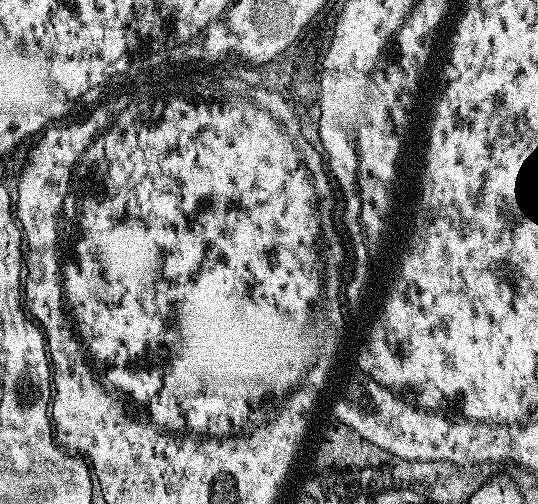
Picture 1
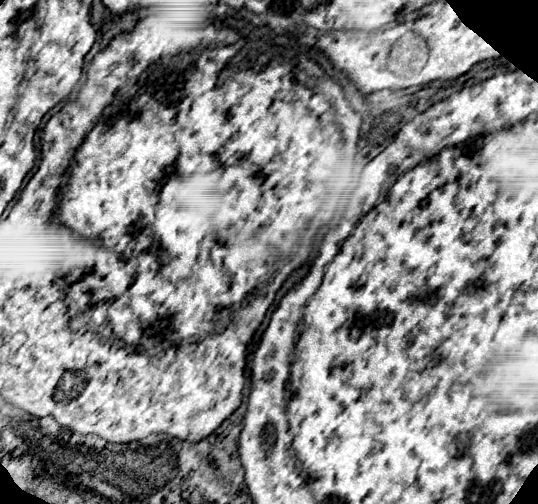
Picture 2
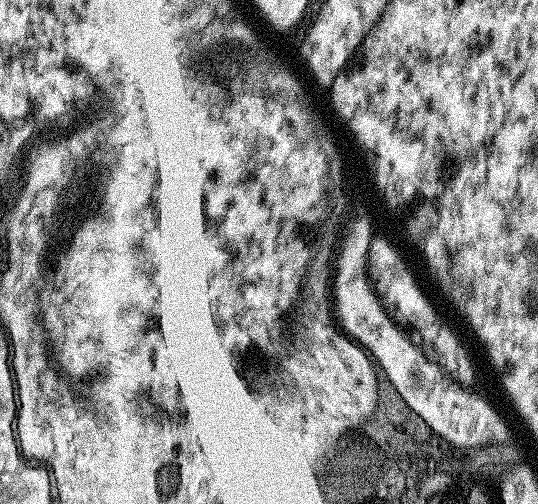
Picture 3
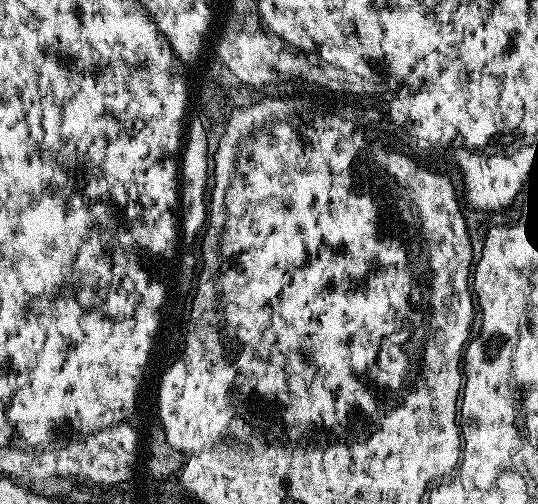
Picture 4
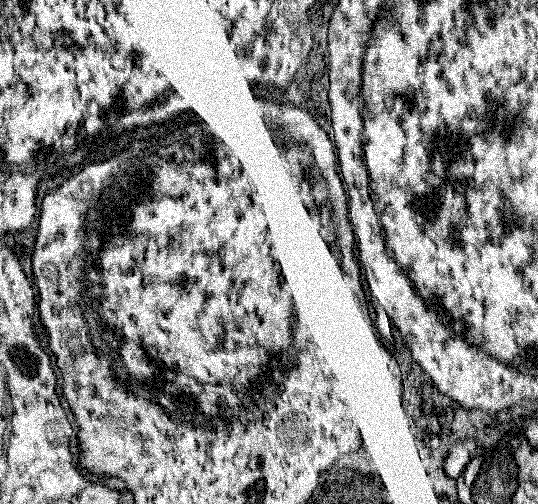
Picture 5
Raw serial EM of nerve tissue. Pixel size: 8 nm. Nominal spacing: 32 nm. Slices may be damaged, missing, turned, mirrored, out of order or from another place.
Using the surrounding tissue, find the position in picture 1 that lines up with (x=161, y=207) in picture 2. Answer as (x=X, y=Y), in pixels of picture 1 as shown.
(x=176, y=290)

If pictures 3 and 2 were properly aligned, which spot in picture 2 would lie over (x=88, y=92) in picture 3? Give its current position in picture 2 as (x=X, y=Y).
(x=234, y=5)

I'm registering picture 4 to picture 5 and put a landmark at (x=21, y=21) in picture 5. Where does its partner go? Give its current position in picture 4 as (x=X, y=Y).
(x=473, y=14)

